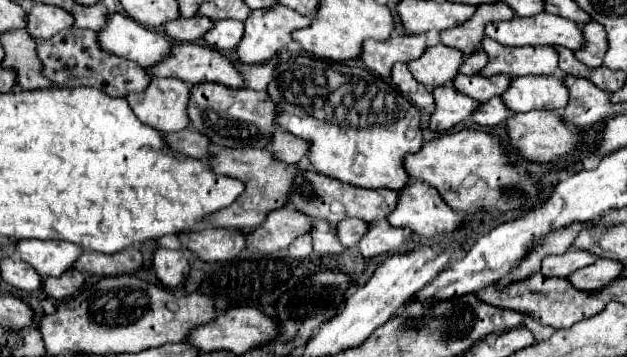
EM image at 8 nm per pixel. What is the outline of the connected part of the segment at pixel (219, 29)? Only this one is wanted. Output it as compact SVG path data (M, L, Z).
M225 19L225 21L215 21L215 27L203 37L203 41L209 47L215 47L217 51L233 51L241 37L243 37L245 25L241 21Z

